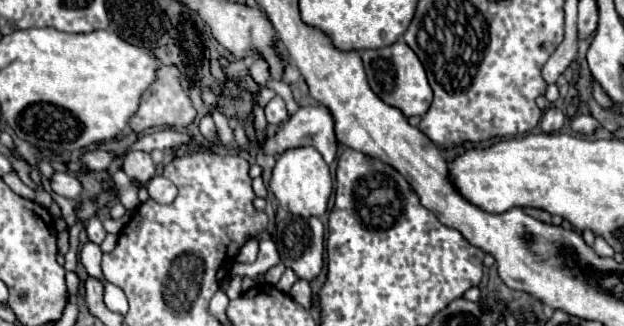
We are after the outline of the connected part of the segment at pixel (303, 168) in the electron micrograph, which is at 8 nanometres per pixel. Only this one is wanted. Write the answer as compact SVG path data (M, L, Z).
M305 146L305 148L285 150L281 156L277 156L277 164L273 168L269 188L273 190L281 208L289 210L295 216L311 218L311 216L325 214L327 202L329 202L329 196L333 190L333 180L329 174L329 166L323 162L321 154L315 148Z

